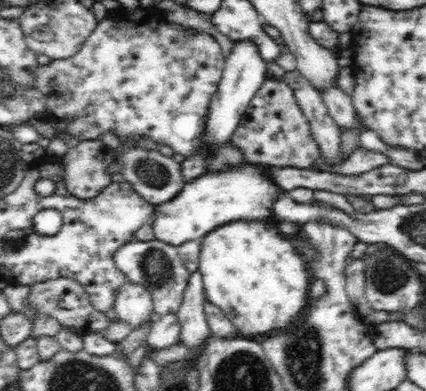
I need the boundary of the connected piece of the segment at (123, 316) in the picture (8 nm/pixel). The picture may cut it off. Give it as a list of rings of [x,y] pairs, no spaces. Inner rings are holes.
[[[129,280],[119,287],[114,308],[116,319],[131,324],[132,329],[151,321],[154,313],[153,300],[147,287]]]

